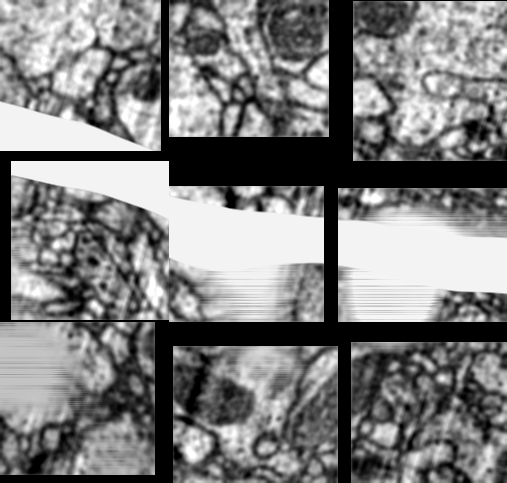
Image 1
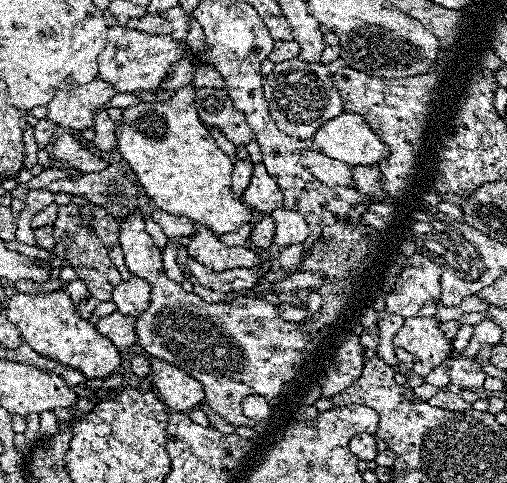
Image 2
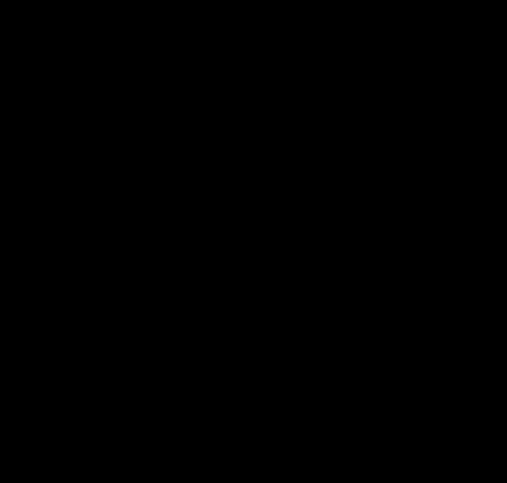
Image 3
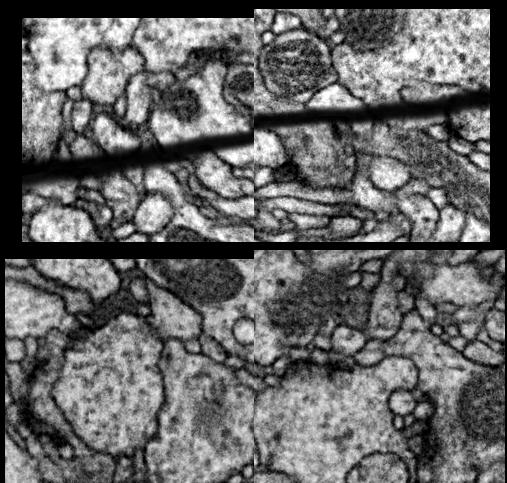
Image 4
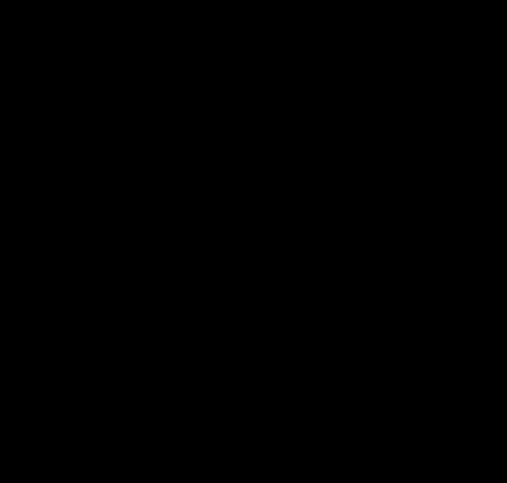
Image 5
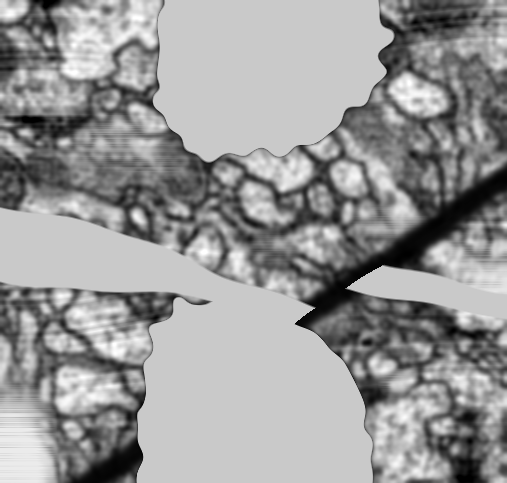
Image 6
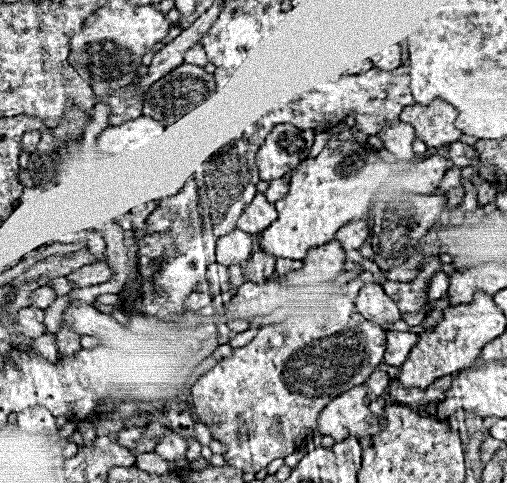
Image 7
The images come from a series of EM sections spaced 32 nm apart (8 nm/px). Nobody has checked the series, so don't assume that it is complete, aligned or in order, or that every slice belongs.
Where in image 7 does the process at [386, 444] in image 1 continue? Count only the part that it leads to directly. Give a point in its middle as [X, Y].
[171, 447]

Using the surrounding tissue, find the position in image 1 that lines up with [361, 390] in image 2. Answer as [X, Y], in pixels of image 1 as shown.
[440, 425]

